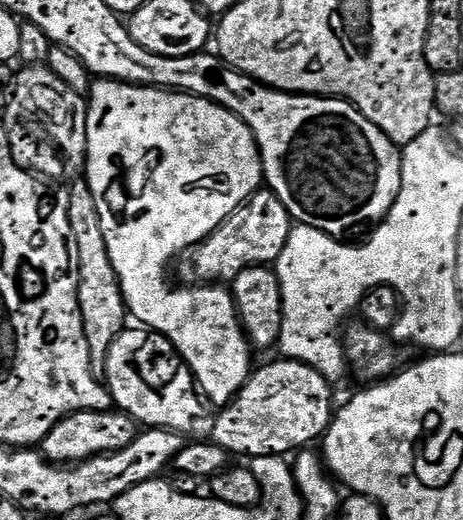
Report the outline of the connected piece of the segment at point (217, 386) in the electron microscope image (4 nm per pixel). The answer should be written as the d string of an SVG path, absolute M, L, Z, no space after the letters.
M97 79L92 82L87 94L87 151L85 152L85 163L83 166L83 180L91 187L91 195L95 195L95 207L99 211L99 223L103 227L103 239L107 243L107 255L115 267L115 275L121 284L121 294L125 297L125 308L128 316L133 317L138 326L153 330L154 333L161 333L174 345L181 357L189 365L200 392L210 402L217 404L217 407L224 407L237 396L237 392L245 386L249 379L251 366L254 364L253 357L249 354L251 342L245 335L245 329L241 325L241 316L237 314L237 302L233 300L232 292L228 288L217 283L207 285L193 285L192 287L181 287L176 289L169 282L168 265L178 260L185 250L198 245L206 237L210 237L214 231L221 226L232 213L240 209L254 193L258 192L263 185L263 174L261 171L261 152L253 133L237 116L225 108L224 105L217 105L207 97L196 97L193 93L179 93L168 89L155 89L143 85L129 85L125 81L110 81L108 79Z

